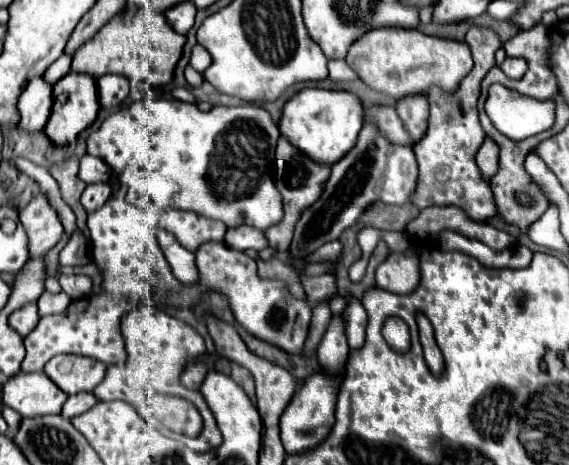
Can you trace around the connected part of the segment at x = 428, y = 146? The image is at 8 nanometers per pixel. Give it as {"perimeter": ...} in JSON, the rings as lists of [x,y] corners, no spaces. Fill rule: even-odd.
{"perimeter":[[[471,28],[467,32],[465,42],[469,44],[473,54],[473,62],[475,62],[473,70],[463,78],[455,94],[445,96],[439,94],[439,90],[431,90],[427,96],[431,116],[425,136],[415,144],[415,156],[419,162],[419,184],[413,196],[413,204],[417,204],[419,208],[431,204],[439,204],[439,206],[455,204],[463,208],[469,218],[485,222],[487,218],[497,214],[497,210],[491,198],[489,182],[481,178],[475,164],[475,154],[485,142],[485,132],[477,116],[477,98],[479,98],[483,76],[495,66],[495,52],[501,48],[501,42],[499,36],[489,28]]]}

